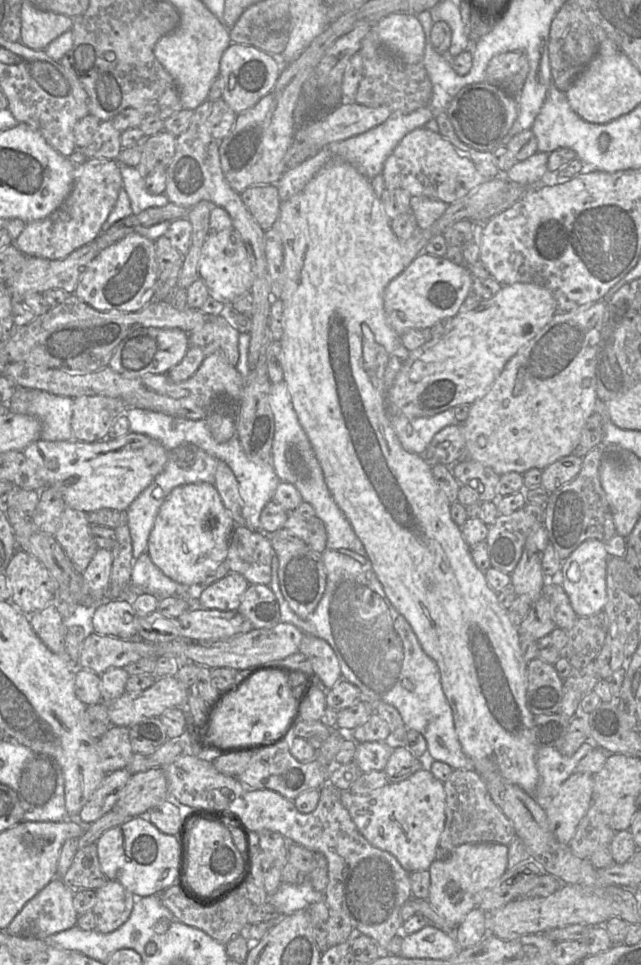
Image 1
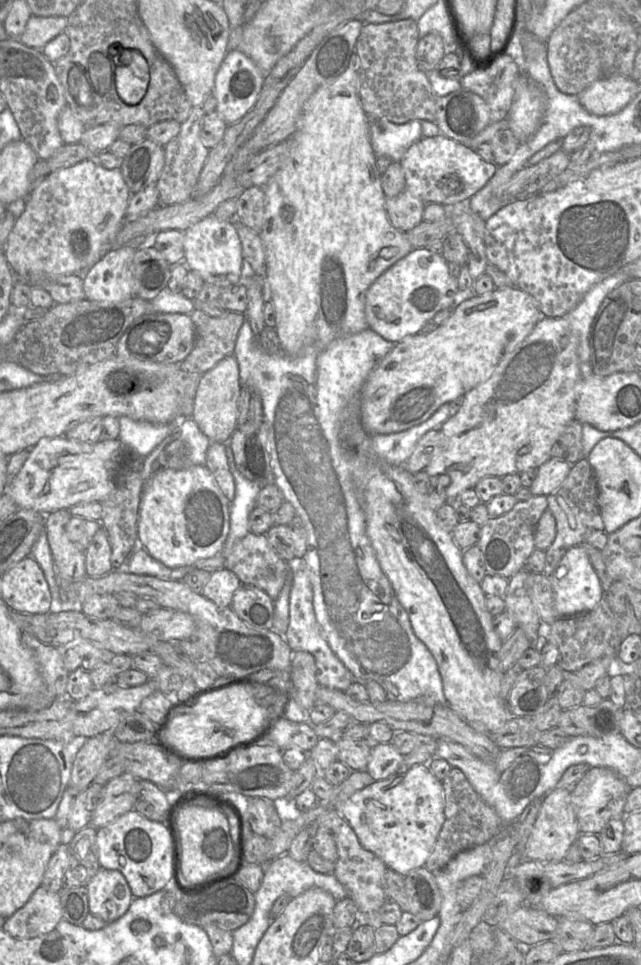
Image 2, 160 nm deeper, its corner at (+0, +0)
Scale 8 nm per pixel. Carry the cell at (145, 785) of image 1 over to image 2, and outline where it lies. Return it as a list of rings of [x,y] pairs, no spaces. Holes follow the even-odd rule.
[[[129,773],[110,780],[103,786],[101,799],[92,812],[90,825],[104,827],[133,810],[140,779]]]

